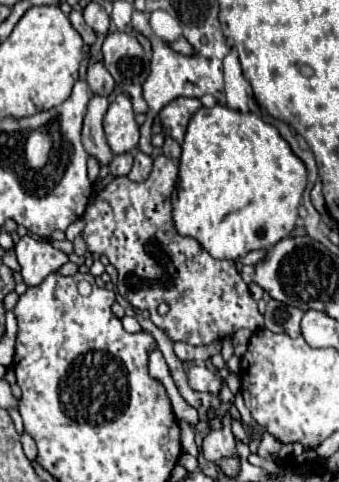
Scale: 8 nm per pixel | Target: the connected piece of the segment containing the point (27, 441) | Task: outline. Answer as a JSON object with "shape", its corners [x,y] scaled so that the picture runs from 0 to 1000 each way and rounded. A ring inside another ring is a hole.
{"shape":[[[65,900],[65,925],[71,925],[71,942],[77,942],[94,959],[106,959],[112,934],[106,934],[106,917],[100,917],[100,909],[94,909],[88,900]]]}

